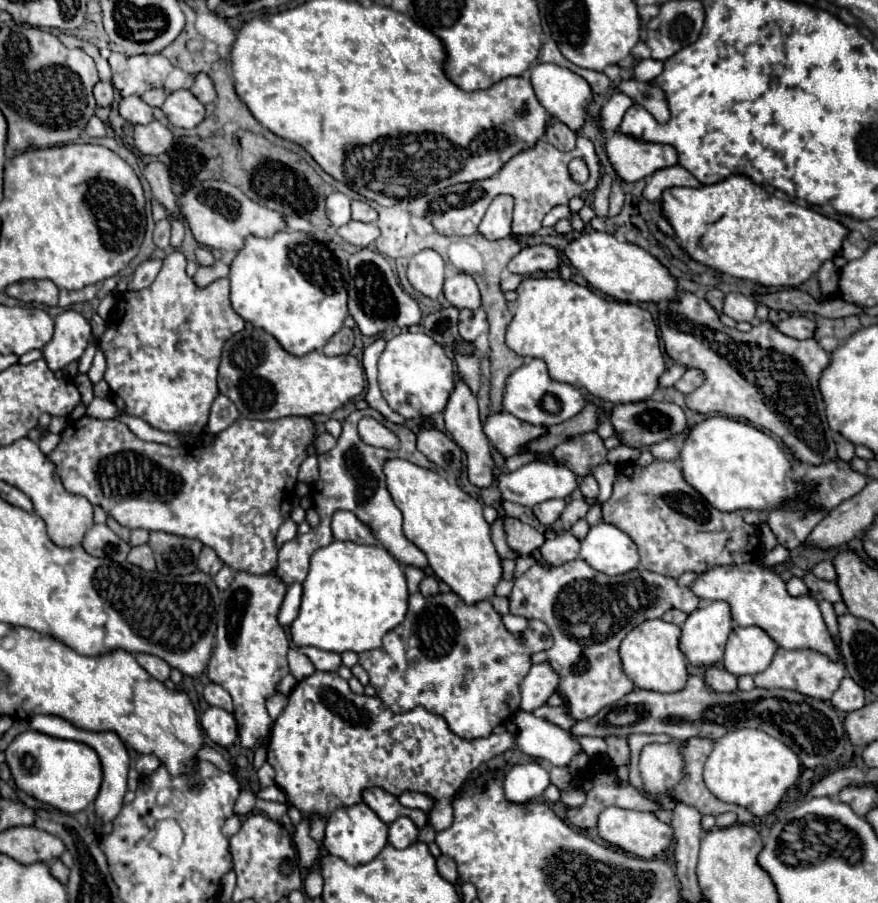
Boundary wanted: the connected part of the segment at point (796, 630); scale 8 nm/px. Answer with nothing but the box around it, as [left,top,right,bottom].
[689,562,839,658]

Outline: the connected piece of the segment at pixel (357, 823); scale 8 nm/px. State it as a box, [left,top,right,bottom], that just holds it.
[323,804,387,866]

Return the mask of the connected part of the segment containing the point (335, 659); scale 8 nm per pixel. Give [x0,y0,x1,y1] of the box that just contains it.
[303,648,341,670]

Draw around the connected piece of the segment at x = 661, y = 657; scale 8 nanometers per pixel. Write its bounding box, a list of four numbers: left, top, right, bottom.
[619,618,687,692]

